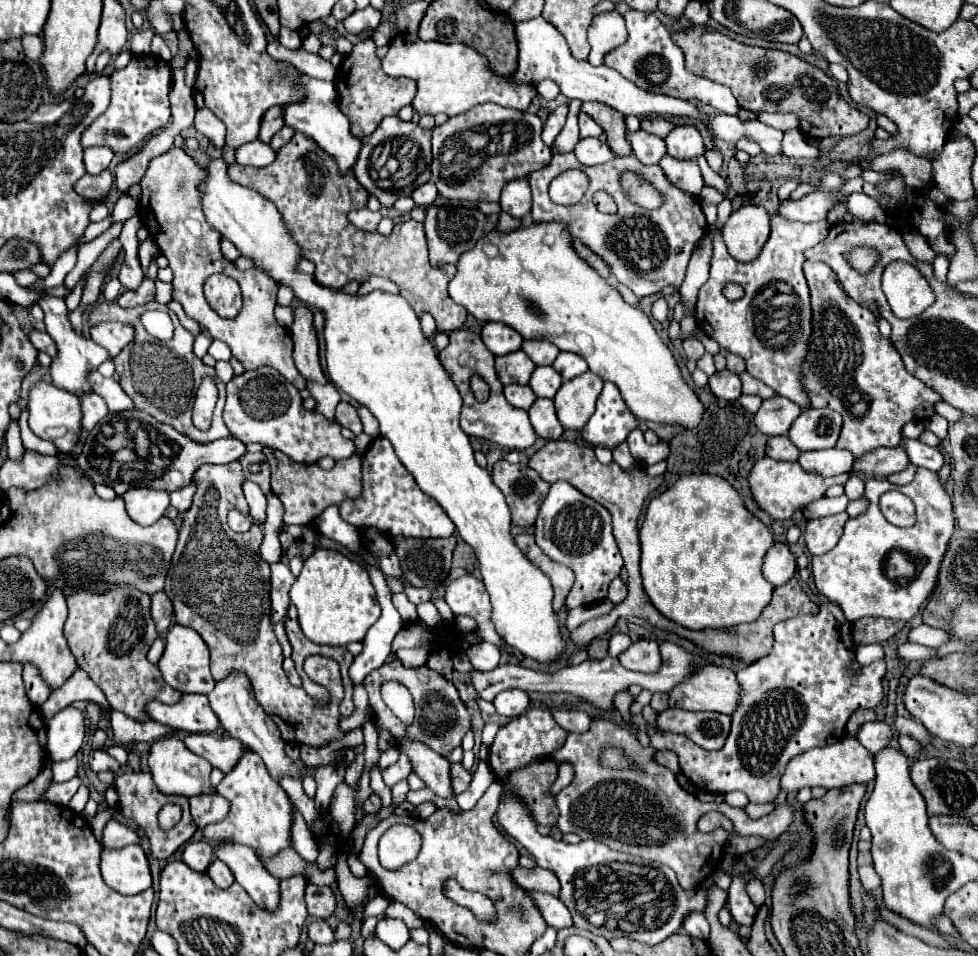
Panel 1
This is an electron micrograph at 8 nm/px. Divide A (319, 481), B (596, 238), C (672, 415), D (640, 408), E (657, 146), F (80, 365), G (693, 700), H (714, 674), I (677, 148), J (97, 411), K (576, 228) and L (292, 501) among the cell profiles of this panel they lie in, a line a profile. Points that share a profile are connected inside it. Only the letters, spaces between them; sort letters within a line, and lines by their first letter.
A L
B K
C D
E
F
G H
I
J

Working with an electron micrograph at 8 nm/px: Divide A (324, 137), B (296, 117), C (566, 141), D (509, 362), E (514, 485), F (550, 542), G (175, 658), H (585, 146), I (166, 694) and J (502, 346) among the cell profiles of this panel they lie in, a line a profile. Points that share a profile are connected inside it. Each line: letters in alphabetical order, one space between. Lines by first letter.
A B
C
D
E
F
G
H
I
J

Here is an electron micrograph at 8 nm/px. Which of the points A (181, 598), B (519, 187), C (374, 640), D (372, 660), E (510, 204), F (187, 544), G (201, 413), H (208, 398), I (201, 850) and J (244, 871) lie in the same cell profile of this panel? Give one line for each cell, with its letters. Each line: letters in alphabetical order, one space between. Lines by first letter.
A F
B E
C D
G H
I
J

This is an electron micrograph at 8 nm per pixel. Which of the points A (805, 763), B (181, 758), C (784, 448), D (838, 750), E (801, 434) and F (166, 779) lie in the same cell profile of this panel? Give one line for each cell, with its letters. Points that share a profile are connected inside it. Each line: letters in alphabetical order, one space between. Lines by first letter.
A D
B F
C
E

